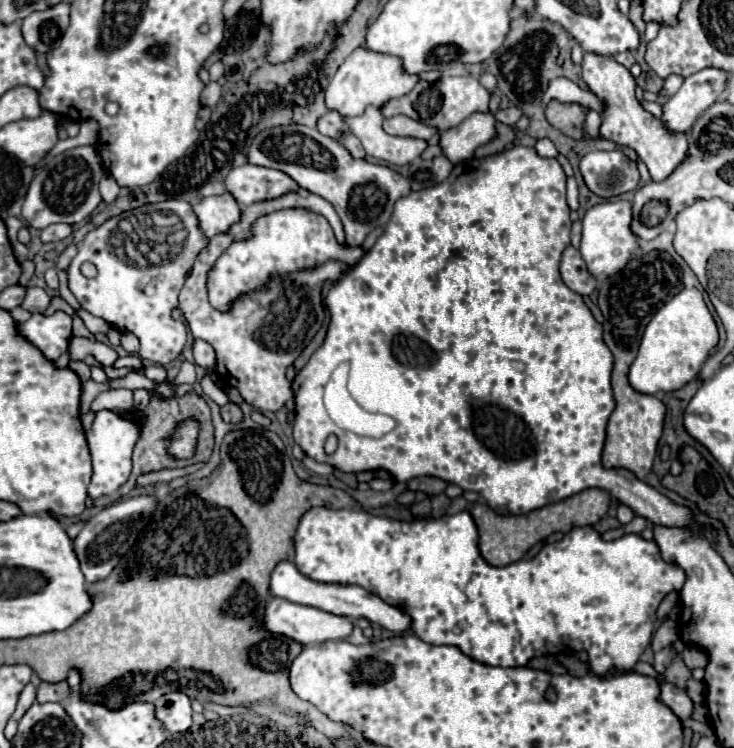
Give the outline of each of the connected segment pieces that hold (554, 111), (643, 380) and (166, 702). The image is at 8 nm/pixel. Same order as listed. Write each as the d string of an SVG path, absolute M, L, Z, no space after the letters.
M550 100L546 106L546 120L572 138L582 138L582 122L584 122L584 108L580 104L560 104L558 100Z
M684 288L666 302L644 330L638 356L630 368L630 386L642 394L676 392L698 376L712 348L718 344L716 322L696 288Z
M170 692L160 696L156 702L156 718L170 732L186 732L192 726L192 704L182 692Z

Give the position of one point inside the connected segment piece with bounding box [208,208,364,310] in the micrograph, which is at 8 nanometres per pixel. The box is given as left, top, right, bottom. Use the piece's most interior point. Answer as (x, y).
(281, 242)

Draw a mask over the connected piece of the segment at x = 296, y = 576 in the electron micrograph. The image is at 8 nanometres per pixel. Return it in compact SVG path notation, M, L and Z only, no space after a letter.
M280 562L274 572L272 572L272 582L270 582L270 594L296 602L296 604L304 604L304 606L314 606L338 616L346 616L350 620L356 620L360 616L368 618L374 624L380 624L386 630L392 632L406 632L412 628L412 618L402 612L396 606L386 604L384 600L380 600L378 596L372 596L368 590L356 586L356 584L324 584L324 582L316 582L308 576L304 576L302 572L298 572L298 568L292 562Z

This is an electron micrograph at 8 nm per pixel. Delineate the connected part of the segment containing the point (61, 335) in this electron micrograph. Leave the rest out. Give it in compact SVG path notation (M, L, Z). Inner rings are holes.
M56 312L52 316L32 314L30 320L18 324L18 330L28 342L38 346L48 360L58 360L60 354L68 348L72 320L64 312Z

